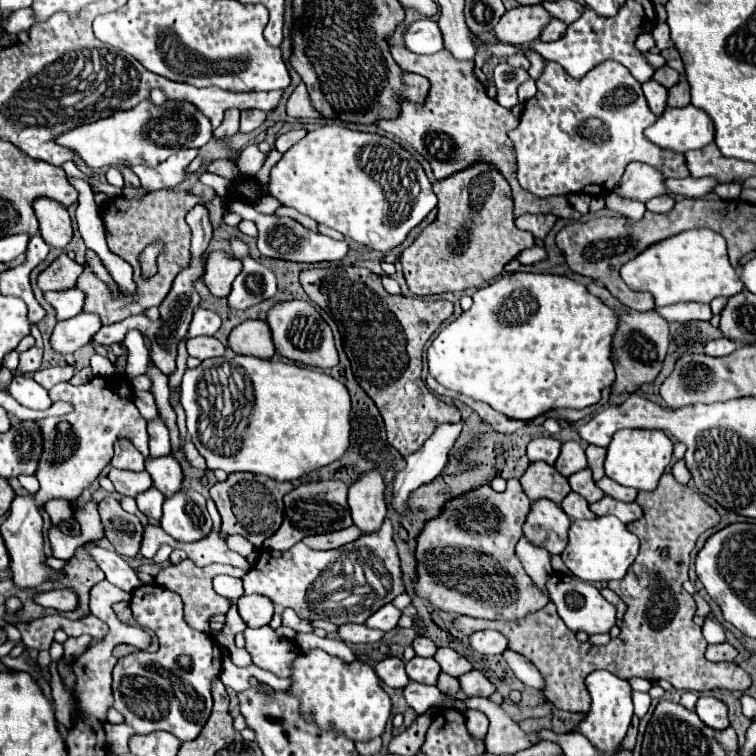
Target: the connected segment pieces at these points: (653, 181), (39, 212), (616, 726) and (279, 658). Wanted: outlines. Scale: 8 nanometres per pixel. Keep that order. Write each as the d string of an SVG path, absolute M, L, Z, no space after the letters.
M629 163L623 179L613 189L619 197L631 197L637 201L649 201L657 195L667 193L663 187L663 175L645 163Z
M37 199L33 203L37 221L39 221L39 231L43 241L49 247L57 247L57 249L65 249L69 245L69 241L73 239L73 227L71 227L71 217L67 213L67 209L63 205L59 205L53 199Z
M593 671L585 679L585 685L591 693L591 707L571 733L581 733L591 741L591 745L597 751L615 755L619 751L625 735L627 735L627 729L629 729L629 723L633 717L633 701L631 701L633 689L629 685L629 681L619 679L609 671Z
M269 625L259 627L259 629L247 627L243 635L245 635L245 649L257 667L271 671L277 677L291 675L291 669L289 669L291 661L299 653L293 641L277 637Z

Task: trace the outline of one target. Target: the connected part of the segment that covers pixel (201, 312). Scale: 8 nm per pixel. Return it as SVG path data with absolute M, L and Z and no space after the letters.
M195 309L191 325L189 325L189 337L199 337L199 335L215 335L215 331L221 327L221 319L217 313L209 309Z

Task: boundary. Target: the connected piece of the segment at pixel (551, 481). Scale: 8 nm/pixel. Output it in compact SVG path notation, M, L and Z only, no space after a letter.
M531 463L519 481L531 501L549 499L553 503L561 503L565 495L571 493L571 487L565 477L559 475L555 467L547 463Z

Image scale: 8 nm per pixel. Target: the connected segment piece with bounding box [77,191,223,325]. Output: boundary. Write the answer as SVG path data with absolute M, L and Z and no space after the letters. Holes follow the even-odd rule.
M151 191L145 193L141 199L125 199L125 197L111 197L105 201L103 205L103 221L107 231L107 243L109 249L115 255L121 255L125 261L134 268L134 281L137 281L139 291L135 295L127 295L121 299L111 299L109 287L97 279L91 269L85 265L83 275L77 281L77 287L85 293L85 313L95 313L101 317L103 325L111 325L117 323L121 319L127 319L131 315L139 315L145 313L149 307L153 305L161 305L161 301L167 297L173 279L177 277L177 273L181 273L181 269L185 269L185 265L189 265L189 241L191 241L191 229L185 223L185 213L197 205L203 203L207 205L209 213L211 213L211 223L219 225L221 217L223 217L223 199L215 197L211 203L205 203L201 197L197 195L187 195L185 191ZM161 239L165 243L165 251L157 257L157 273L153 277L143 277L141 273L141 263L139 263L139 255L141 249L145 249L145 245L149 245L149 241L157 241Z

